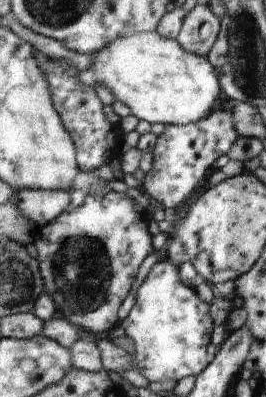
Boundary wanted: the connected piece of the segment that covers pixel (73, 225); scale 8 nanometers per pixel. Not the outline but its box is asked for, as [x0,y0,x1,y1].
[31,190,155,333]

